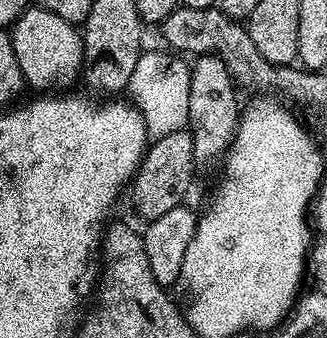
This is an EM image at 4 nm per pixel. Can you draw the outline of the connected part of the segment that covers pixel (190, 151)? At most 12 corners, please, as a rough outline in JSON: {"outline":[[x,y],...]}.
{"outline":[[188,128],[158,137],[131,182],[148,223],[182,204],[195,178]]}

